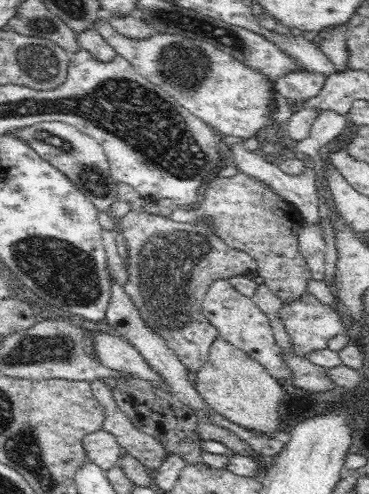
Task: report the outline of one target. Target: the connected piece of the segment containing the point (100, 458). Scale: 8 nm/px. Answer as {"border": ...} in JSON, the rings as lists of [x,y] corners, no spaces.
{"border":[[[103,429],[88,435],[83,440],[82,447],[85,448],[89,462],[97,464],[104,471],[116,466],[117,461],[125,454],[116,437]]]}

